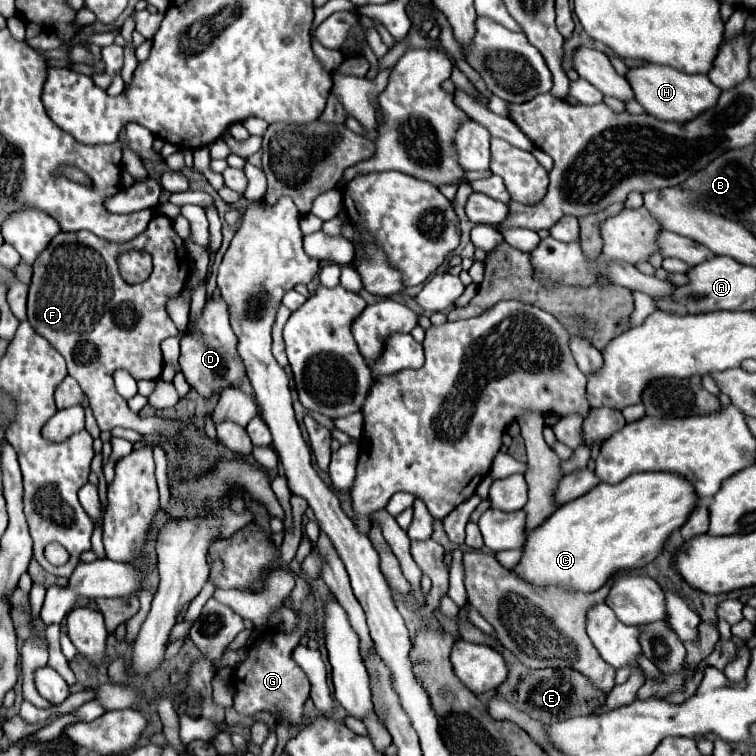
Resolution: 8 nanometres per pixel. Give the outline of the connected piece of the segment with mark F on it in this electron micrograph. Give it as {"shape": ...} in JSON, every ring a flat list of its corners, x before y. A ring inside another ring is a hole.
{"shape":[[155,214,149,222,147,230,137,236,135,240,127,244,111,244,103,238,97,238,93,232,81,230,81,232,59,232,49,246,39,254,39,258,33,262,33,282,29,284,29,300,27,300,27,316,29,324,37,334,47,338,55,350,65,358,69,376,73,376,81,390,89,398,89,406,93,410,93,416,97,420,97,426,101,432,111,432,115,426,137,430,143,436,159,436,167,442,173,442,177,450,187,452,187,438,185,438,185,424,179,420,163,420,163,418,141,418,139,414,131,412,127,402,117,394,113,386,113,372,117,368,127,370,135,378,145,380,157,380,163,372,163,356,161,356,161,342,169,336,179,336,179,330,175,328,173,320,165,312,165,302,171,296,177,296,189,280,191,272,191,256,185,248,185,242,177,236,173,222,163,216],[139,250,151,254,153,260,153,272,151,276,141,284,127,284,119,276,119,266,113,264,121,252]]}

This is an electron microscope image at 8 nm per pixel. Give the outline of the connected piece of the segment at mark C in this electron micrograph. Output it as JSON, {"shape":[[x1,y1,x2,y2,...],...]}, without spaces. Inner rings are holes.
{"shape":[[639,472,619,484,601,482,581,498,567,502,551,514,551,520,547,520,531,540,527,540,527,548,523,550,523,558,515,566,515,572,539,586,563,584,579,592,595,592,617,570,641,568,653,562,663,552,669,536,687,522,697,504,699,496,695,494,693,484,673,472]]}

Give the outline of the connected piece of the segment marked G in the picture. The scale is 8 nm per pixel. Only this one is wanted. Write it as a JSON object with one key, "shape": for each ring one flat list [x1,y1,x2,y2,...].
{"shape":[[299,616,299,626,291,636,285,636,277,630,269,630,253,648,249,648,249,658,239,668,233,670,235,684,235,702,233,708,243,716,255,716,257,712,267,712,277,716,289,726,301,726,305,716,305,702,311,692,311,684,301,668,293,662,293,648,299,644,299,638,307,634,307,618]]}

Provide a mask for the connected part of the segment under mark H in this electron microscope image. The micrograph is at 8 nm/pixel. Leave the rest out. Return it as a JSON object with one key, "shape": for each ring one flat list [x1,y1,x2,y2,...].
{"shape":[[643,64,637,68,629,68,625,78,635,94,635,100,643,106,643,110,659,120,691,120,699,116,699,112,711,108,711,104,715,104,715,100,721,94,721,90,715,88,715,84,711,84,707,74,691,76,685,72,675,72,675,68,667,68,663,64]]}

